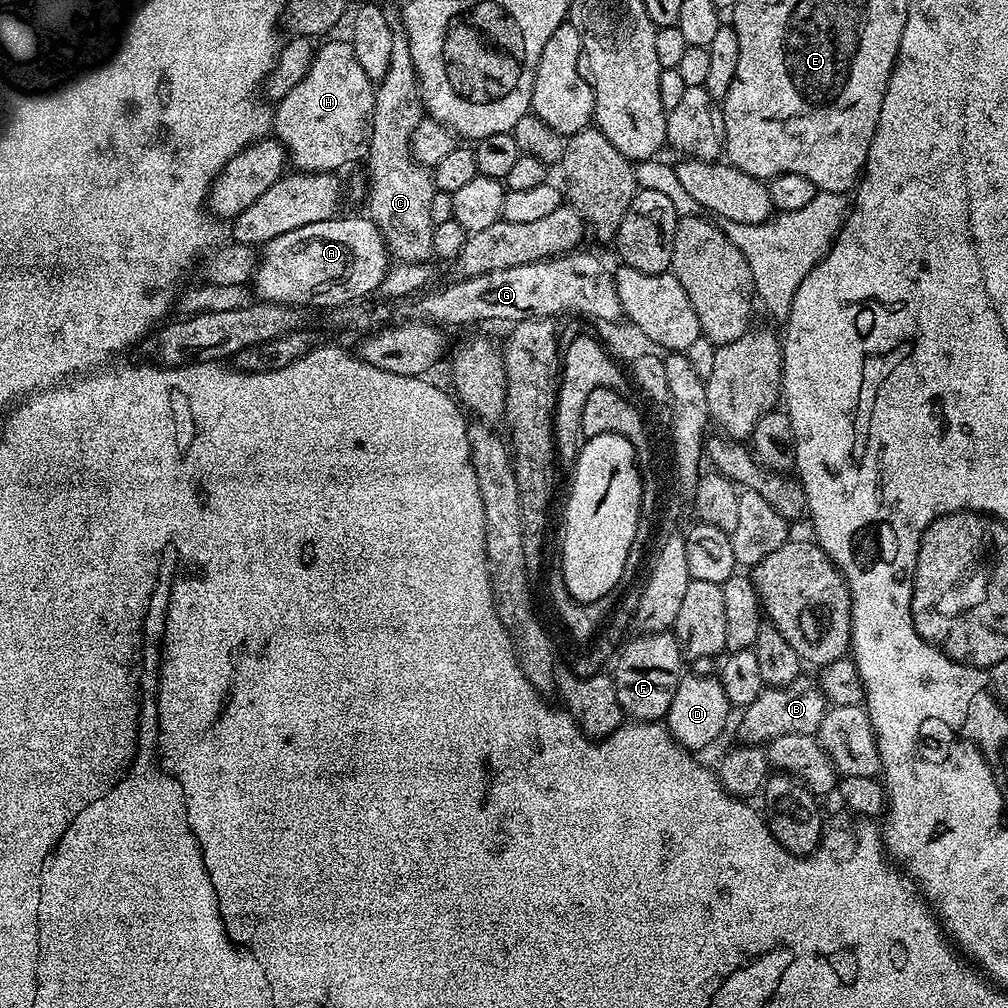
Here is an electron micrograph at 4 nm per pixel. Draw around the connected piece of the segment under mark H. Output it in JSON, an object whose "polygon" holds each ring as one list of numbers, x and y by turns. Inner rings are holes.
{"polygon":[[332,40,324,45,321,43,306,78,302,78,302,82,298,82,277,103,273,113,273,133,284,145,287,157,297,171,335,173,352,162,361,161,367,155,373,134,375,101,375,83,358,63,351,43,346,40]]}

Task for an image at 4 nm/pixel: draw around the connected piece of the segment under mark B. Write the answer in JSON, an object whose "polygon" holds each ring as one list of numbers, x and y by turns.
{"polygon":[[808,674,801,676,794,682,779,686,765,686,743,709,744,721,740,724,741,741,744,744,757,746,767,745,769,740,782,738,784,734,806,734,807,736,819,733,820,723,826,711,826,697,819,683,812,680]]}

